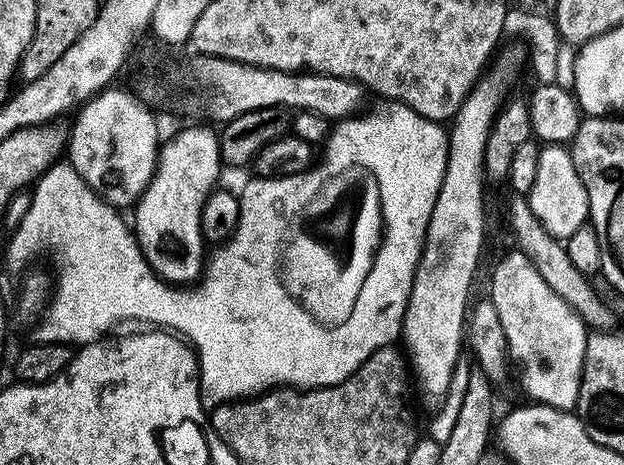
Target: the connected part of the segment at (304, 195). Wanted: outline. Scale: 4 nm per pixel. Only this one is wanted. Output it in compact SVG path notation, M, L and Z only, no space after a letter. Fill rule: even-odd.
M391 107L388 113L371 113L368 117L364 115L356 116L354 119L343 119L338 122L339 125L330 130L329 136L325 142L325 150L327 149L327 158L323 162L320 160L318 163L312 164L311 168L306 169L304 173L297 173L289 175L288 177L261 177L258 175L252 176L252 181L248 183L244 189L239 193L239 226L235 228L235 233L228 241L224 241L222 245L214 250L215 254L208 256L205 261L205 268L197 283L192 284L190 287L176 287L166 281L161 280L160 277L152 271L149 263L143 257L143 252L139 249L139 244L135 241L135 234L123 222L123 217L116 206L111 205L103 200L98 193L94 193L89 187L89 183L85 183L85 179L81 179L81 175L77 175L77 171L69 163L56 163L47 169L38 181L34 182L33 188L30 190L31 202L29 209L25 212L24 218L26 221L73 221L73 223L89 223L89 231L97 231L97 237L103 237L105 243L105 263L109 263L107 273L109 277L117 279L117 287L119 289L53 289L53 296L50 298L49 307L42 310L41 316L38 318L39 326L35 329L34 340L39 343L61 343L62 345L70 345L72 347L82 347L91 344L92 341L100 340L112 332L111 329L114 325L119 325L122 321L144 321L144 326L158 327L160 330L170 331L172 334L178 335L184 342L190 344L191 348L195 350L199 359L199 397L203 400L204 410L210 411L217 406L222 405L225 401L237 401L240 399L250 399L256 395L262 395L272 389L280 387L294 387L300 391L309 389L322 389L325 385L339 385L346 377L352 377L359 369L360 365L365 363L365 359L369 359L369 355L373 355L373 351L377 351L381 347L392 344L396 338L400 336L403 327L403 316L406 315L407 300L410 297L410 289L413 287L413 275L415 268L419 262L419 256L423 253L423 241L427 238L427 228L429 227L429 215L433 215L433 203L437 203L437 195L441 191L441 183L443 182L443 167L447 160L447 151L449 148L449 133L440 122L429 121L426 117L420 115L417 111L406 107Z

